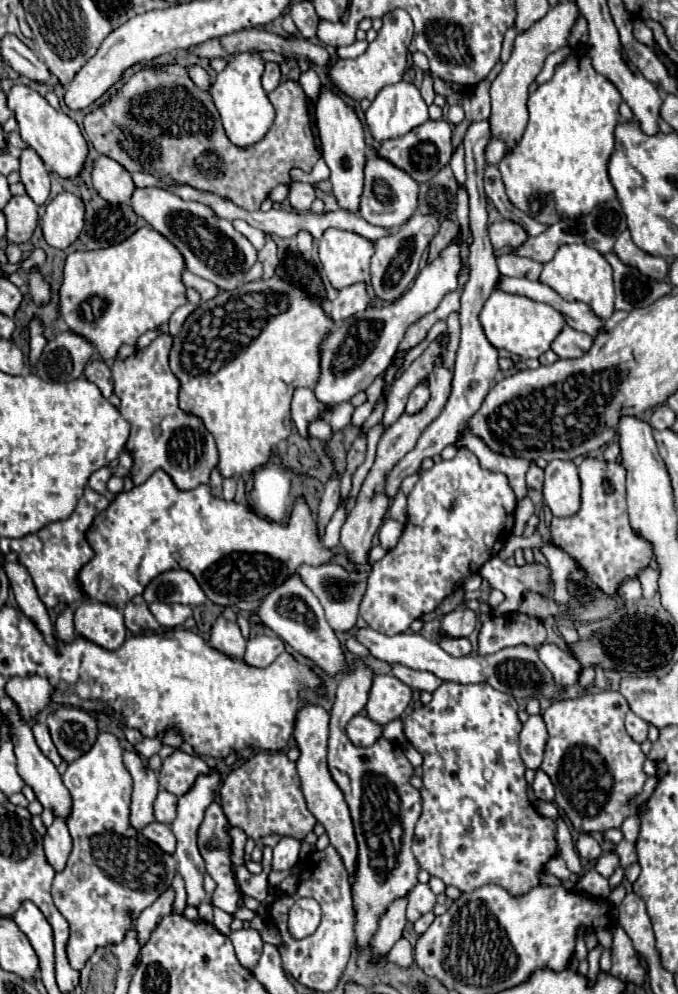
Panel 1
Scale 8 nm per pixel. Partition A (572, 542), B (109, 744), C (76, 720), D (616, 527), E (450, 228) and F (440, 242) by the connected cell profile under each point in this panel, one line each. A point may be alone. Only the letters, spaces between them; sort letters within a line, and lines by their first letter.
A D
B
C
E F

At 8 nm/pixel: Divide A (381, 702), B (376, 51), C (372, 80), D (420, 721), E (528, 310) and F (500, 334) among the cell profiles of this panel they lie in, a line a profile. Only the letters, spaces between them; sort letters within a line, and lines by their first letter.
A
B C
D
E F

